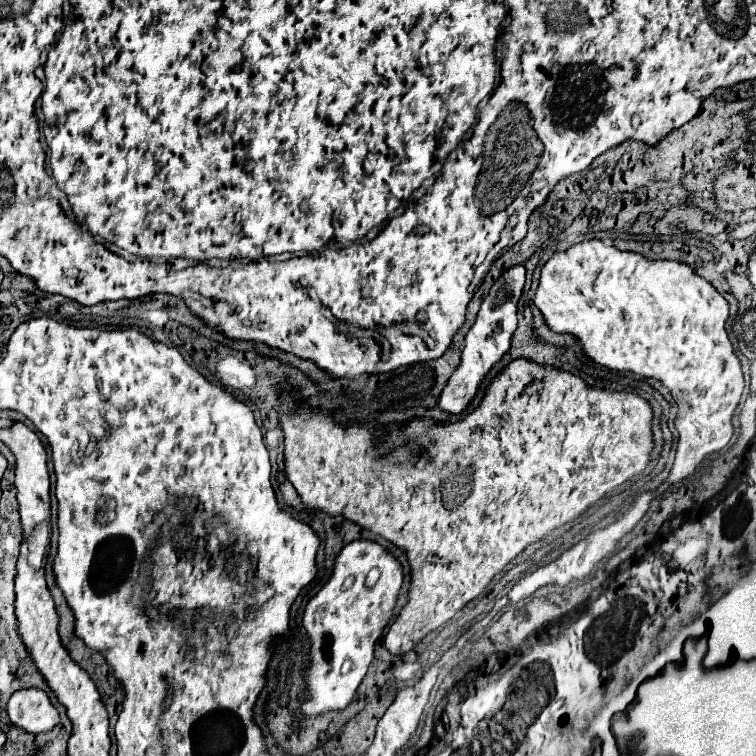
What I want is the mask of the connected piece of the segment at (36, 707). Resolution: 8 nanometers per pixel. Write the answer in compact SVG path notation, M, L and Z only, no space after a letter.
M29 688L13 692L7 702L7 714L15 726L31 734L49 732L59 724L59 712L51 706L47 694Z

